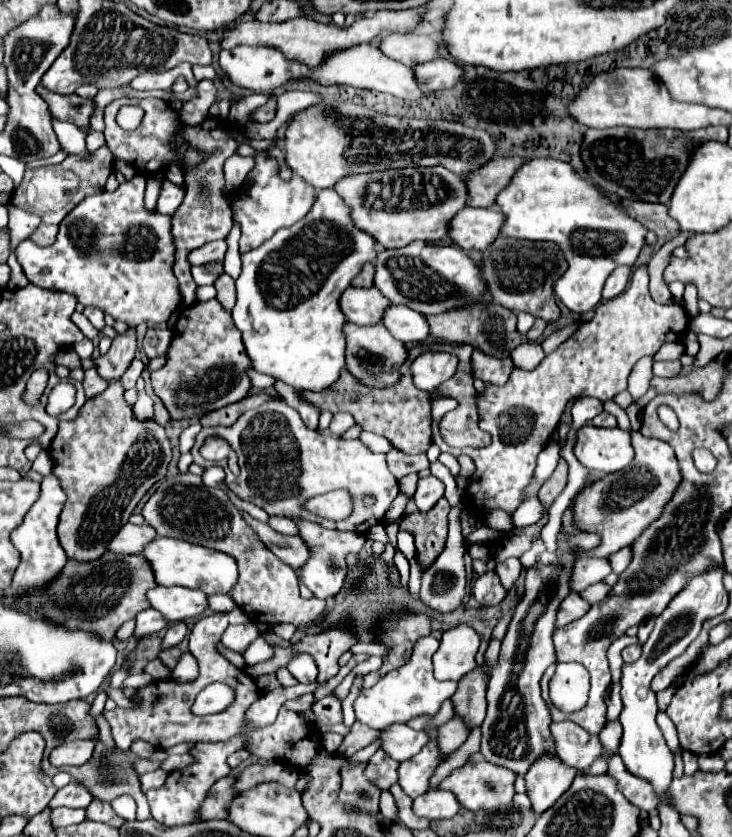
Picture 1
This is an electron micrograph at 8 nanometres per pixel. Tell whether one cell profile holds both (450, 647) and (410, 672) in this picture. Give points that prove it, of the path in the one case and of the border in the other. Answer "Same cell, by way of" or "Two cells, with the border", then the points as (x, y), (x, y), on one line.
Two cells, with the border (440, 640), (439, 649), (437, 649), (437, 652), (433, 655), (432, 658), (432, 664), (434, 665), (434, 676), (441, 681), (451, 680), (458, 682)

